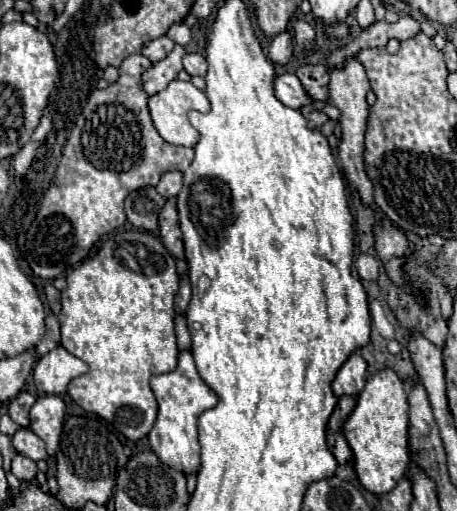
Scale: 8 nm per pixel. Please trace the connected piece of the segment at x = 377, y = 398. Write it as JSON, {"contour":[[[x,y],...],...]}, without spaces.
{"contour":[[[379,370],[363,388],[357,406],[343,426],[343,434],[355,456],[355,472],[359,482],[373,494],[387,494],[405,476],[411,456],[407,442],[409,404],[401,378],[391,370]]]}

